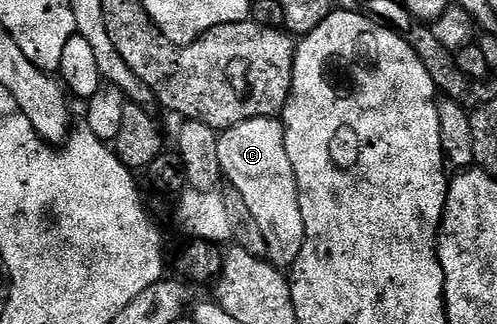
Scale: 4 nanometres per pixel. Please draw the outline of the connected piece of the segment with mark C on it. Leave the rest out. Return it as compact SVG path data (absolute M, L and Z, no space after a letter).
M281 118L253 119L244 121L218 136L218 152L220 153L220 169L223 180L235 187L248 204L248 210L255 215L260 229L264 232L264 241L268 241L266 259L279 269L293 268L300 257L300 249L304 245L304 217L300 213L300 197L296 189L296 177L292 173L292 161L288 161L288 149L284 141L285 129Z

